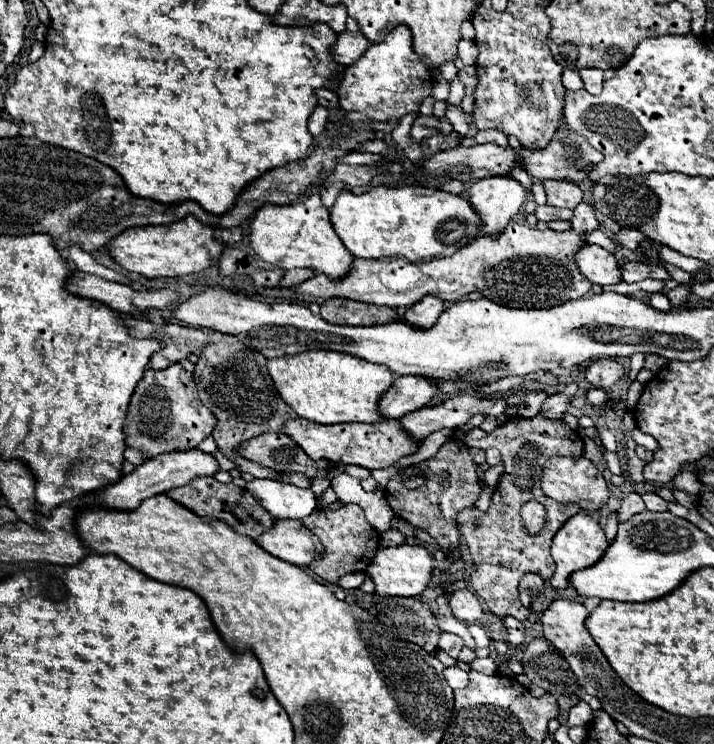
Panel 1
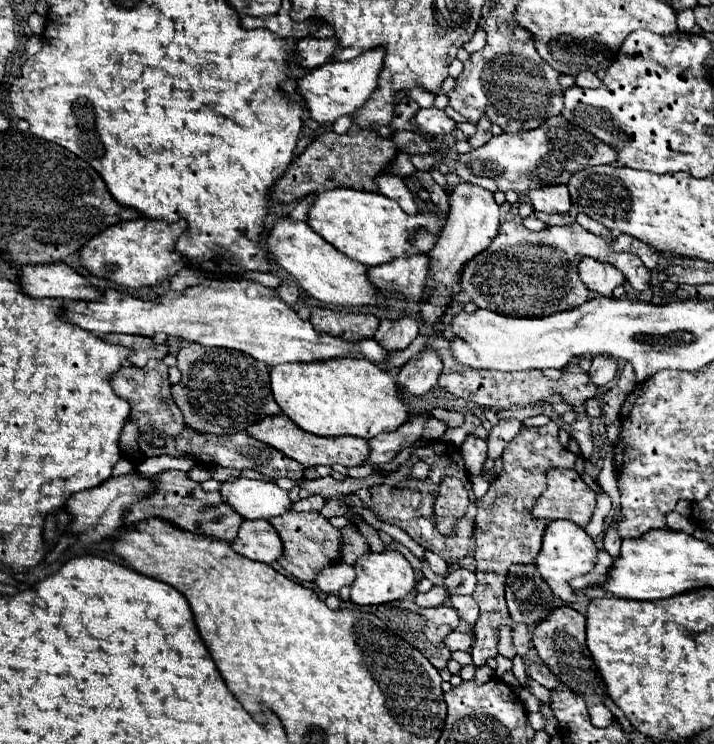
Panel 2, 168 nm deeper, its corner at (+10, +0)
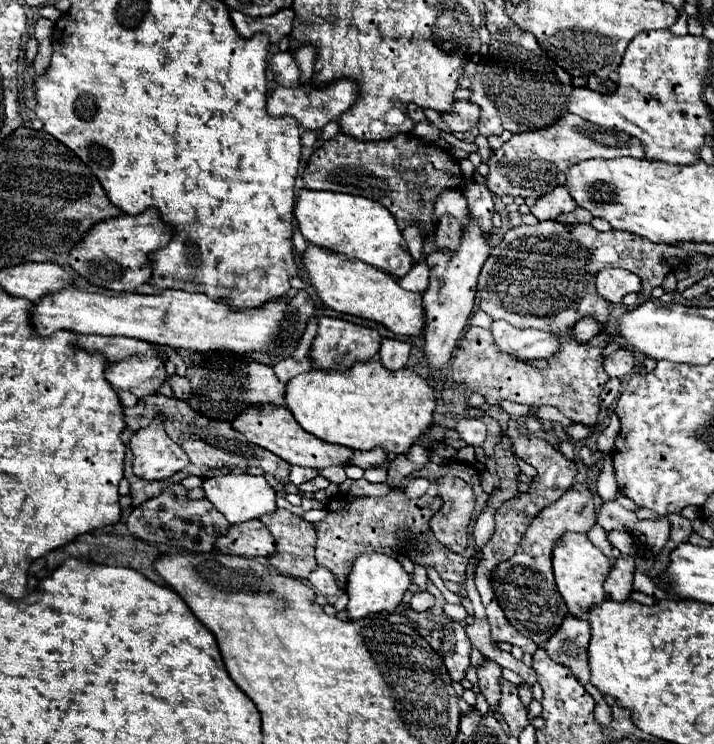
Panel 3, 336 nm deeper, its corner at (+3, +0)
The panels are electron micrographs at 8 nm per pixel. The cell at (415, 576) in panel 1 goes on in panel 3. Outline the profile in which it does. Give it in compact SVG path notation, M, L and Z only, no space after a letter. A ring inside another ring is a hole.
M376 552L362 554L360 558L356 558L352 572L348 574L346 592L350 596L350 602L346 610L352 620L360 620L372 612L394 612L402 604L402 596L410 586L412 576L404 570L404 566L396 558Z

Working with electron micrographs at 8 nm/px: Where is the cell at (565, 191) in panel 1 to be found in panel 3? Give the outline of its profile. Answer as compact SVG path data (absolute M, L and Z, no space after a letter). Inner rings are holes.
M558 186L552 192L540 196L536 200L536 204L530 208L530 212L538 218L538 220L556 220L558 214L564 212L572 212L576 208L574 198L568 194L566 186Z

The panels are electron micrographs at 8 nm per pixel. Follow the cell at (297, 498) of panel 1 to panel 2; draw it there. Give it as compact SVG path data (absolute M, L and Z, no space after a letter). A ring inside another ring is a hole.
M237 478L233 482L223 482L219 488L221 500L229 504L241 518L257 520L257 518L271 518L291 510L289 492L281 490L275 482L265 480L249 480Z

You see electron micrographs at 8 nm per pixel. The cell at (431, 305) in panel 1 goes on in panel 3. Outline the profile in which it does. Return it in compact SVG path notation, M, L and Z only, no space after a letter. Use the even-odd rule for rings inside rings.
M384 338L382 346L380 346L380 362L388 368L388 370L400 370L406 366L408 356L410 356L412 346L408 342L402 340L394 340L394 338Z

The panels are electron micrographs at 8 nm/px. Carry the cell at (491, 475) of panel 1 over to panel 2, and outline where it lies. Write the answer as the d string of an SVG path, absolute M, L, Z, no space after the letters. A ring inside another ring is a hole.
M505 418L497 426L493 426L491 432L489 432L489 440L487 440L487 444L489 444L489 458L493 458L493 460L501 458L503 448L509 444L509 440L513 436L517 436L519 430L521 430L521 422L515 420L515 418Z

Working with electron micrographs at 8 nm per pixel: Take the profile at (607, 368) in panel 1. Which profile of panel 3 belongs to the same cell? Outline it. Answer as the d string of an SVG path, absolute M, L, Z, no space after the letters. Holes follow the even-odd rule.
M618 348L604 358L604 370L610 378L622 378L622 376L630 374L634 364L636 364L634 354L626 348Z

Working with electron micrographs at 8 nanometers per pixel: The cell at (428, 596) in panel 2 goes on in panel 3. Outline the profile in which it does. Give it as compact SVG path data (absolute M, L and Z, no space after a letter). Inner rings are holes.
M416 592L416 594L412 596L412 600L410 600L410 608L412 608L412 610L418 610L418 612L428 610L428 608L432 608L432 606L434 606L434 596L432 596L430 592Z

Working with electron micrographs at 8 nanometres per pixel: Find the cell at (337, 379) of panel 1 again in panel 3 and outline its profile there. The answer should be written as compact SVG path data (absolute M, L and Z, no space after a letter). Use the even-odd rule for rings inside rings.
M356 362L348 370L318 370L312 368L310 372L294 376L286 384L286 406L292 410L296 422L316 438L324 442L342 444L354 450L370 450L382 446L388 454L406 454L408 448L416 442L420 434L424 434L430 426L432 412L434 412L434 394L432 388L420 378L412 368L402 370L386 370L380 362Z

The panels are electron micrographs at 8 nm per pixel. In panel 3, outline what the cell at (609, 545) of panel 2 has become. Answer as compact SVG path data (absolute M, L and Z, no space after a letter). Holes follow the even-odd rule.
M622 554L604 582L606 594L614 600L628 600L628 594L632 590L632 574L634 574L634 558Z

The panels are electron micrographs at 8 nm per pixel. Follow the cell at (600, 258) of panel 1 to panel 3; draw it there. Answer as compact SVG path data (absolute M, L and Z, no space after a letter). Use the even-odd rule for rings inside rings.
M604 268L596 276L596 290L602 298L616 304L628 292L640 292L640 278L622 268Z

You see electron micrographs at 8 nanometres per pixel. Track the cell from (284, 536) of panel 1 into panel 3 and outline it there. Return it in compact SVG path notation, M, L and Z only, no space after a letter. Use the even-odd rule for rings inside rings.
M260 520L232 524L224 538L216 540L216 548L222 554L248 556L248 558L270 558L276 554L276 540L268 534L268 528Z

